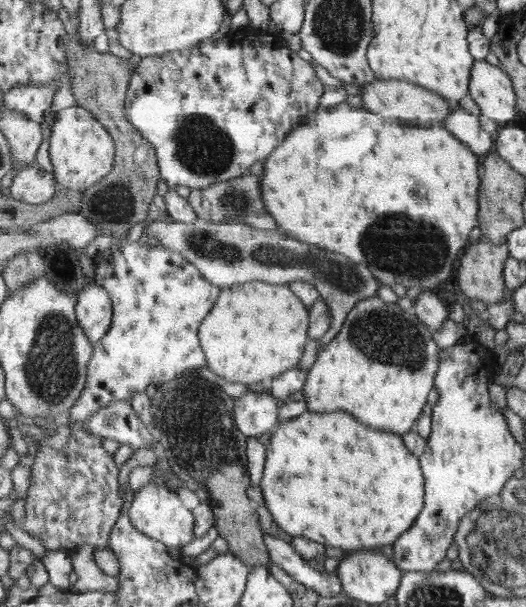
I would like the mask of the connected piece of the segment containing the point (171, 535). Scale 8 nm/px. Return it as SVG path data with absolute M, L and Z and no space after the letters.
M150 479L135 492L128 514L136 530L162 542L166 547L180 549L196 540L193 510L188 510L184 506L176 491L170 490L167 486L158 486L154 479Z

